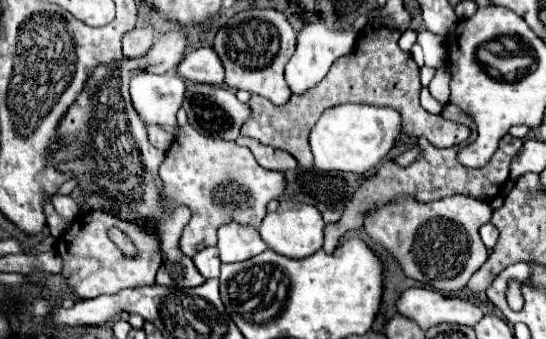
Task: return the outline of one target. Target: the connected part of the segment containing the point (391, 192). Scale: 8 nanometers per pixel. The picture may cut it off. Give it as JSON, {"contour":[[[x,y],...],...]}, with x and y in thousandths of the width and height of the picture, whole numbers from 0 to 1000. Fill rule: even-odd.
{"contour":[[[925,395],[918,407],[918,425],[910,437],[910,448],[899,460],[899,472],[885,490],[885,496],[855,496],[848,484],[841,484],[837,472],[837,431],[830,437],[797,437],[786,431],[786,419],[778,407],[767,407],[767,437],[771,437],[771,460],[745,496],[731,496],[723,478],[709,472],[701,478],[687,519],[672,525],[647,572],[647,584],[632,602],[632,625],[625,637],[621,655],[614,661],[595,661],[595,720],[592,737],[599,749],[606,749],[614,737],[614,726],[621,720],[621,702],[636,684],[636,678],[654,678],[665,667],[665,643],[672,631],[672,619],[683,619],[705,596],[712,596],[712,584],[723,584],[727,572],[753,572],[760,578],[767,596],[789,596],[789,590],[808,590],[815,578],[830,578],[830,572],[852,572],[863,584],[881,584],[888,596],[899,596],[921,555],[925,531],[932,525],[932,484],[940,472],[940,460],[951,448],[951,437],[958,431],[958,413],[940,407],[936,395]]]}

